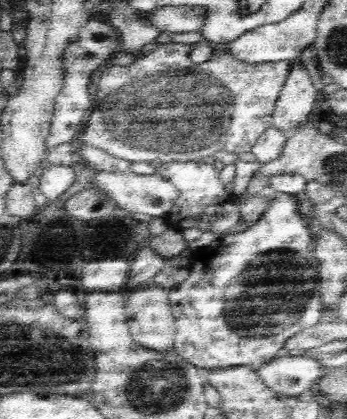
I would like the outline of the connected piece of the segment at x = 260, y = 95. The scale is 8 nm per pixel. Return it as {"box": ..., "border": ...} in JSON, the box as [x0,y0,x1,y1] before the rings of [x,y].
{"box":[83,42,291,163],"border":[[[169,42],[165,44],[159,44],[157,48],[154,48],[152,52],[143,54],[132,64],[124,67],[110,67],[108,71],[102,73],[100,77],[100,83],[98,83],[98,93],[94,99],[96,107],[92,107],[86,119],[87,128],[83,131],[84,143],[101,149],[106,153],[113,155],[118,159],[125,159],[132,163],[152,163],[152,161],[158,161],[158,163],[168,162],[202,162],[206,157],[212,157],[216,155],[218,151],[224,151],[226,153],[246,153],[251,151],[254,147],[258,137],[271,127],[272,112],[275,108],[275,103],[282,94],[284,87],[290,75],[291,62],[276,62],[276,63],[256,63],[256,65],[246,65],[236,61],[226,50],[222,44],[208,43],[212,48],[212,54],[207,61],[197,64],[190,60],[190,52],[196,47],[195,44],[181,44],[177,42]]]}

